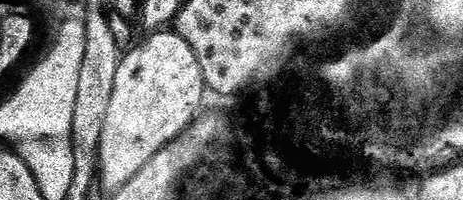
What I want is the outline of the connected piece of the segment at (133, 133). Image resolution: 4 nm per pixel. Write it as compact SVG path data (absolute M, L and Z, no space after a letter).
M157 31L149 35L142 45L134 44L122 56L121 66L118 69L117 86L114 91L114 102L109 108L105 126L101 129L99 161L101 157L102 175L109 181L124 183L137 174L144 174L149 169L148 165L165 148L168 150L174 144L172 141L189 124L192 126L198 120L197 112L201 109L201 100L204 97L207 97L207 90L203 71L199 67L199 59L195 55L195 51L191 51L191 43L187 43L187 39L183 39L175 31Z

